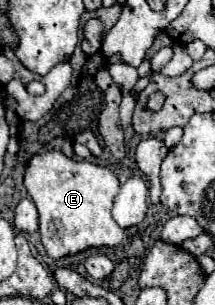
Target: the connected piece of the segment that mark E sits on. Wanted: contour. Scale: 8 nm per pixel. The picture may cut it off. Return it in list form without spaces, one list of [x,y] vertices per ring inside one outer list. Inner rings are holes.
[[[46,151],[28,161],[24,185],[38,207],[42,245],[52,259],[76,255],[90,247],[116,247],[122,243],[124,231],[110,215],[120,183],[108,167],[74,161],[60,151]]]

